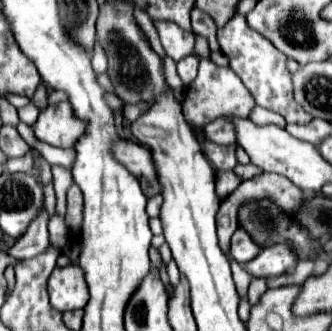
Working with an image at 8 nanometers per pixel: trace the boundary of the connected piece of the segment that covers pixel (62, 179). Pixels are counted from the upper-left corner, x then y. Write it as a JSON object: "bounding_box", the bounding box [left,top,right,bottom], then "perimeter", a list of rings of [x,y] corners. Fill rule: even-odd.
{"bounding_box":[52,164,72,214],"perimeter":[[[54,164],[52,176],[54,176],[54,190],[56,190],[56,208],[58,208],[60,214],[64,214],[64,210],[66,210],[66,190],[72,184],[70,168],[66,168],[62,164]]]}

